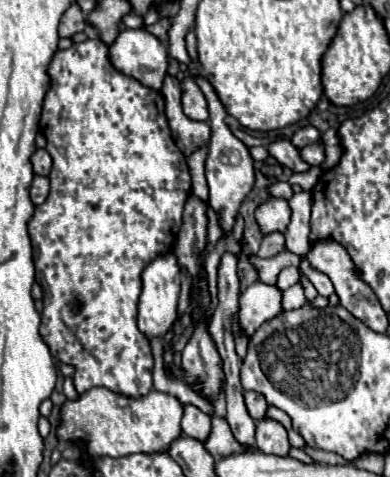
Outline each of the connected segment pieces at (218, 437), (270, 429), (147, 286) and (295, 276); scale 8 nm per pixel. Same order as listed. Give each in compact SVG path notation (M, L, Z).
M223 389L217 395L217 413L213 415L213 431L209 435L209 439L205 441L205 449L213 455L213 457L223 457L223 455L231 455L231 453L243 453L245 449L233 439L233 433L225 421L225 393Z
M261 419L257 421L257 449L267 455L277 455L277 457L287 457L289 455L289 439L287 431L281 423L271 421L271 419Z
M165 253L153 259L143 275L143 291L139 297L139 329L151 339L151 337L163 337L173 323L177 321L177 301L179 301L179 291L181 291L181 267L177 263L175 253Z
M285 267L285 269L281 269L281 273L277 277L277 287L281 291L287 291L291 285L299 283L299 279L301 279L301 271L297 267Z

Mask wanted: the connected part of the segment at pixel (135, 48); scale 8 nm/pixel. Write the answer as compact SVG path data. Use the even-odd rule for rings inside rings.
M123 29L109 47L109 57L121 73L145 83L145 87L161 89L169 67L169 51L149 31Z

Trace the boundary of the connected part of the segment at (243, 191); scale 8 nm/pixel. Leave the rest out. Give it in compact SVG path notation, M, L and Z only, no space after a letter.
M191 75L195 79L195 83L199 85L199 89L203 91L207 103L209 103L209 125L211 125L211 143L209 143L209 155L205 161L205 175L207 175L207 183L209 183L209 205L215 209L219 223L225 231L225 235L231 233L233 223L235 223L235 215L243 203L243 199L249 195L249 191L255 185L255 167L253 167L253 157L249 153L249 149L229 131L225 117L227 111L223 107L223 103L219 101L213 85L203 77L203 75Z

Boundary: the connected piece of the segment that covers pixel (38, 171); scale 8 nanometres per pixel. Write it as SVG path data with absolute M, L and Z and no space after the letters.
M37 149L35 155L31 157L31 163L33 163L33 173L35 175L49 175L51 167L53 167L53 161L49 157L49 153L45 149Z

